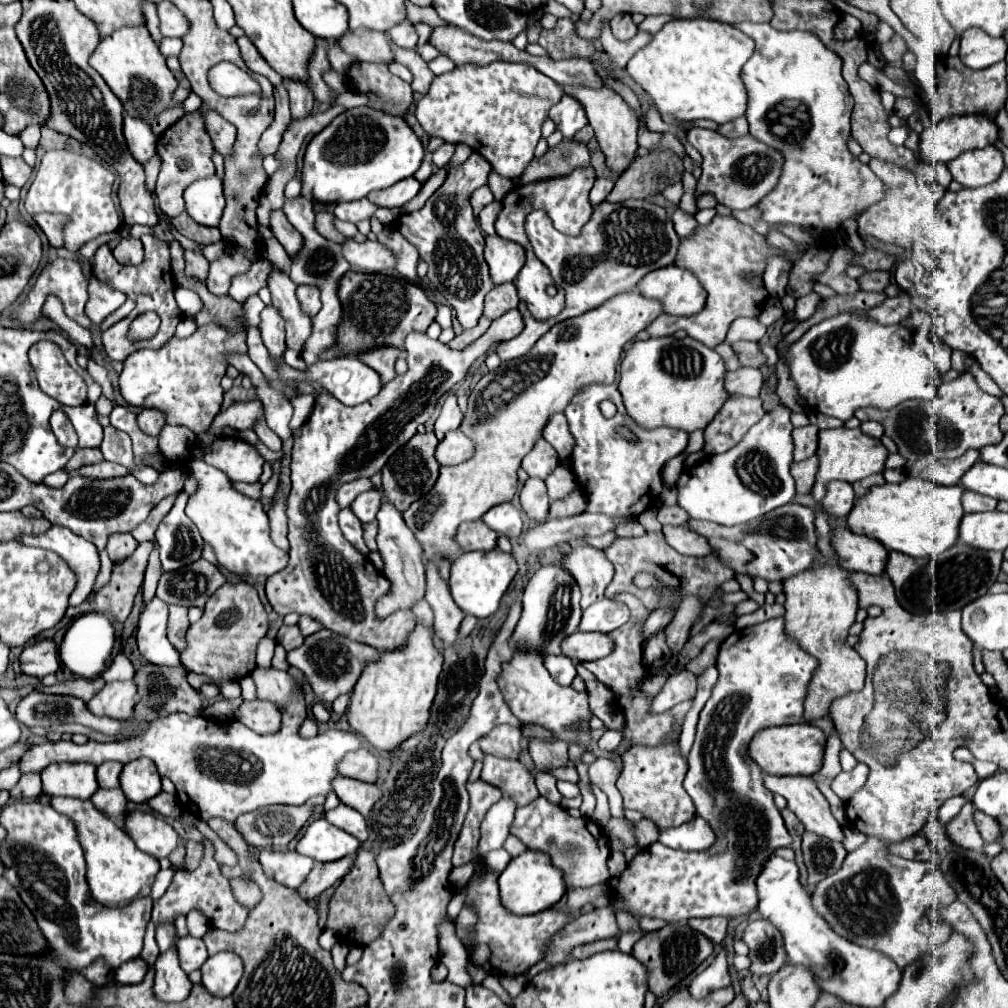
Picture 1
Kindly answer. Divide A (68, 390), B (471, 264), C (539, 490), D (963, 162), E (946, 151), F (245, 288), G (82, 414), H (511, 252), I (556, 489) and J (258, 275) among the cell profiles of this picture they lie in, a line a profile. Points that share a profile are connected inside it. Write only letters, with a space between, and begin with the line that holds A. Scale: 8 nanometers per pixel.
A
B
C
D
E
F J
G
H
I

